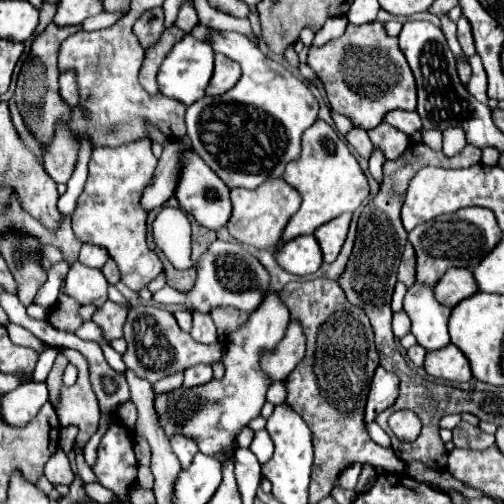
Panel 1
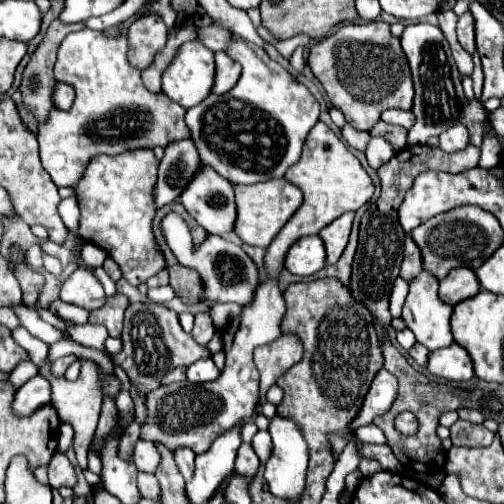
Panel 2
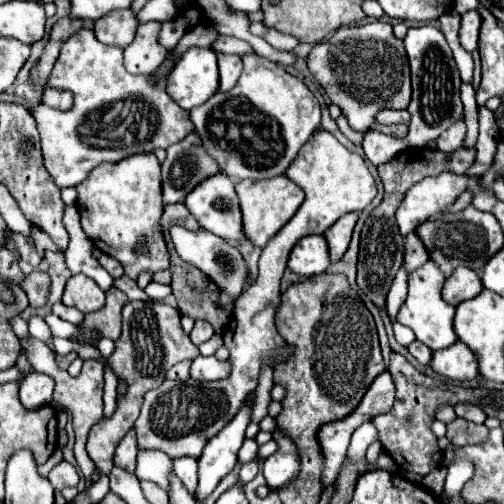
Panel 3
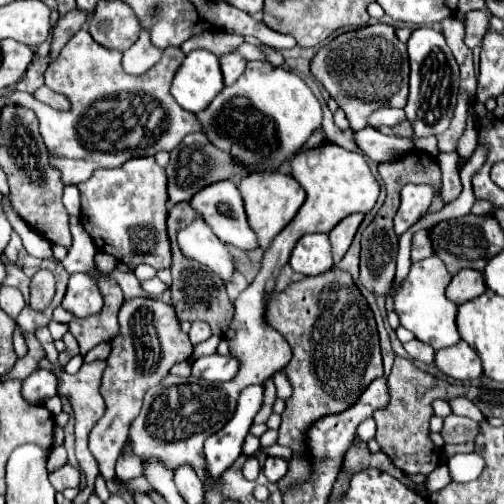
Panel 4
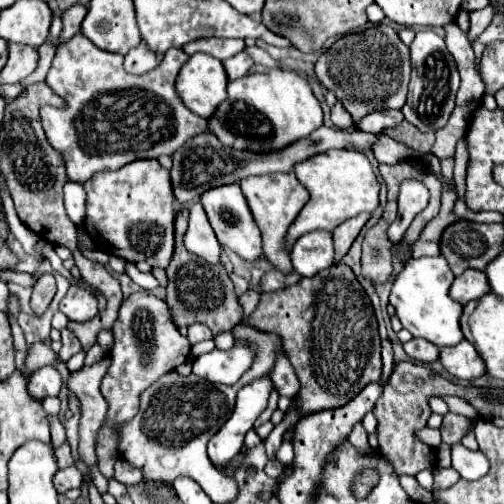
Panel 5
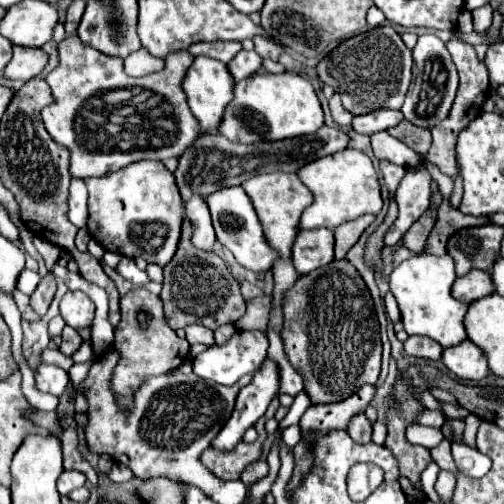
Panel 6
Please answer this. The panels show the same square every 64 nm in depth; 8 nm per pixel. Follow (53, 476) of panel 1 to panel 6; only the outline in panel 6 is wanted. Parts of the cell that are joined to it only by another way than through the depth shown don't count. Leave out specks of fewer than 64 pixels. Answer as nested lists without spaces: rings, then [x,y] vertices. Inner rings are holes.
[[[68,470],[68,472],[64,472],[64,474],[58,478],[58,492],[60,492],[62,496],[66,496],[66,494],[70,494],[72,490],[82,488],[84,484],[86,484],[86,476],[84,476],[82,472],[78,472],[78,470]]]

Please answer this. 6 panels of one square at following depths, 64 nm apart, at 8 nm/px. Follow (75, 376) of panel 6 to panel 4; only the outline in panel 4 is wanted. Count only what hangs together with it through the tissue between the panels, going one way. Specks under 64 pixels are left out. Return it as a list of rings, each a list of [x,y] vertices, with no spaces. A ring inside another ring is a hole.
[[[102,342],[90,350],[84,358],[86,363],[91,363],[95,360],[106,360],[111,352],[110,342]]]

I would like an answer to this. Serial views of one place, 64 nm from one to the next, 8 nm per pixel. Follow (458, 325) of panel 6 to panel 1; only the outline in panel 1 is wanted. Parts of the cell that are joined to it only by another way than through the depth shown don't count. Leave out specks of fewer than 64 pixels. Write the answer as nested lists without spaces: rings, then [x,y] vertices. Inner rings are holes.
[[[414,284],[404,298],[404,312],[412,322],[412,334],[426,350],[440,350],[450,344],[448,316],[450,308],[434,298],[434,286]]]

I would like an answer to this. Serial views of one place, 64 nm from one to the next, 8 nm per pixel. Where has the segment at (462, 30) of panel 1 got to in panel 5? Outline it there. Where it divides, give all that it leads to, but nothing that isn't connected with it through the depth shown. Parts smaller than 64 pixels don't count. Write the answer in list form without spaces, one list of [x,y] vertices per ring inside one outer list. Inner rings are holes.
[[[486,6],[482,10],[470,12],[470,32],[468,32],[470,42],[474,42],[474,38],[480,36],[486,30],[486,26],[492,22],[492,16],[494,16],[494,8],[492,6]]]

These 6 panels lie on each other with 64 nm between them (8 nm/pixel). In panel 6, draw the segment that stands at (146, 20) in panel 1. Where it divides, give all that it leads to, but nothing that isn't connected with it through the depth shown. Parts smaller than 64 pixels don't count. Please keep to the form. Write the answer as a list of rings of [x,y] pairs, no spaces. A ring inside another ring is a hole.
[[[140,48],[138,52],[130,54],[124,60],[126,66],[126,74],[140,78],[140,76],[148,76],[154,72],[160,72],[164,68],[164,60],[156,60],[156,56],[152,56],[146,48]]]

